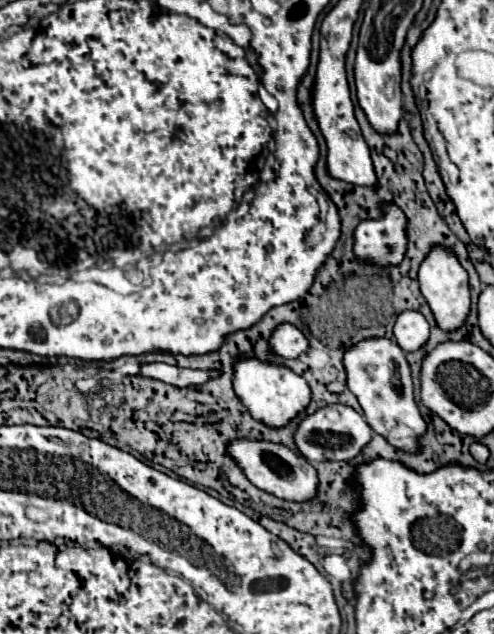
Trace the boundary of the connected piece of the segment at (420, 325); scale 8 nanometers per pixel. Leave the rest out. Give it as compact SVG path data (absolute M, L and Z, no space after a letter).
M406 310L398 316L394 326L394 340L404 352L420 350L430 336L430 326L422 314L414 310Z

